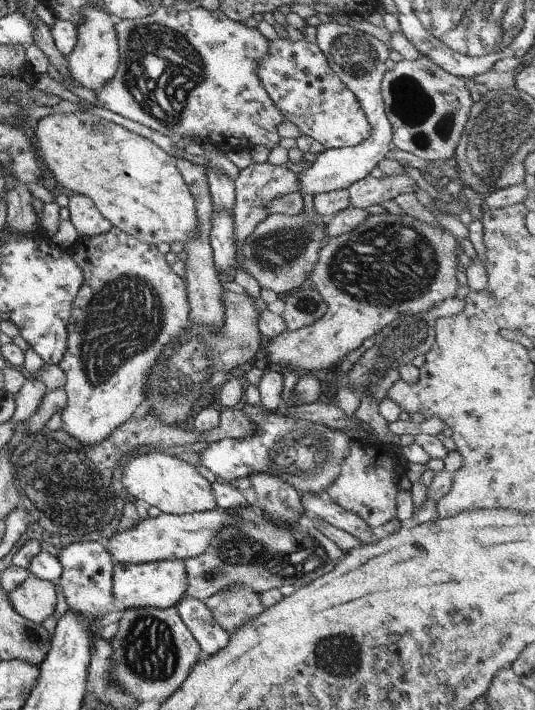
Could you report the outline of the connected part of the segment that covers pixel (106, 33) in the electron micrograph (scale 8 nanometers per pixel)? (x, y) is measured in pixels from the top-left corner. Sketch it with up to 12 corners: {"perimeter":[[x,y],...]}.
{"perimeter":[[84,7],[65,58],[70,80],[95,91],[119,61],[115,19]]}

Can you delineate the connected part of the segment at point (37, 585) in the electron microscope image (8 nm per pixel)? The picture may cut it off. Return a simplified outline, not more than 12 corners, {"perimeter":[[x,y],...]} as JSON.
{"perimeter":[[29,574],[6,594],[16,614],[42,623],[56,584]]}

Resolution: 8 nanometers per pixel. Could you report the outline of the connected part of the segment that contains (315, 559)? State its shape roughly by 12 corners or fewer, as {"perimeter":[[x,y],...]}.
{"perimeter":[[251,507],[183,561],[185,595],[297,589],[343,552]]}

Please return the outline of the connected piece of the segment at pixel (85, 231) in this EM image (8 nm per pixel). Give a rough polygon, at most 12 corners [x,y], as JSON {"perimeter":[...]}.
{"perimeter":[[69,194],[78,235],[107,233],[111,224],[84,195]]}

